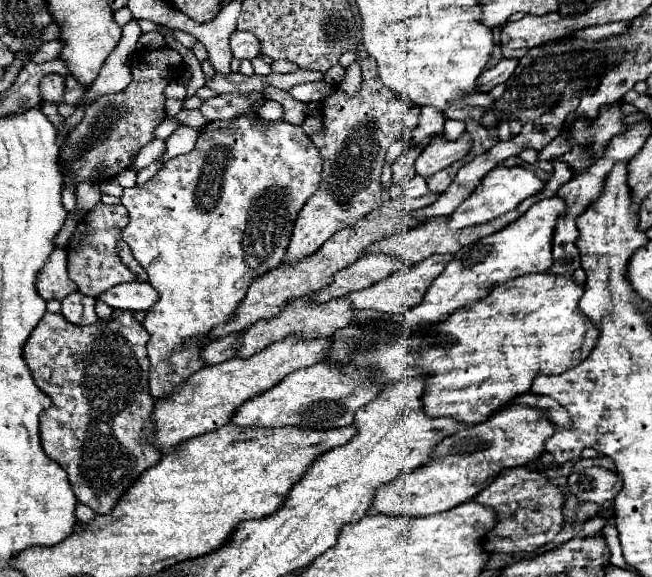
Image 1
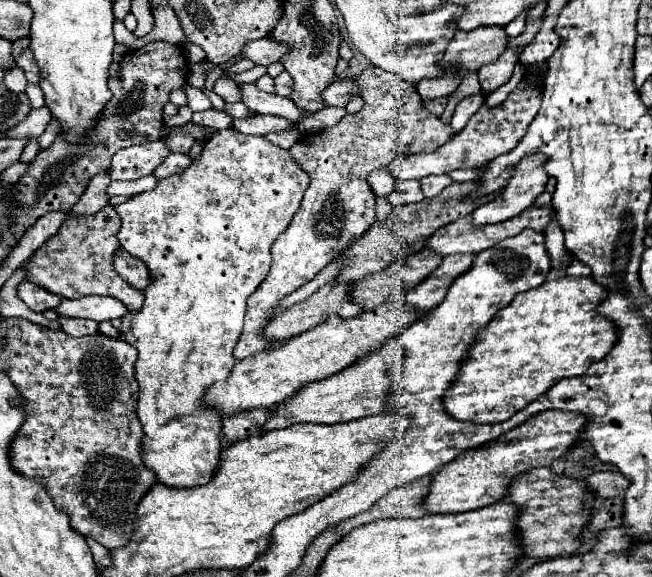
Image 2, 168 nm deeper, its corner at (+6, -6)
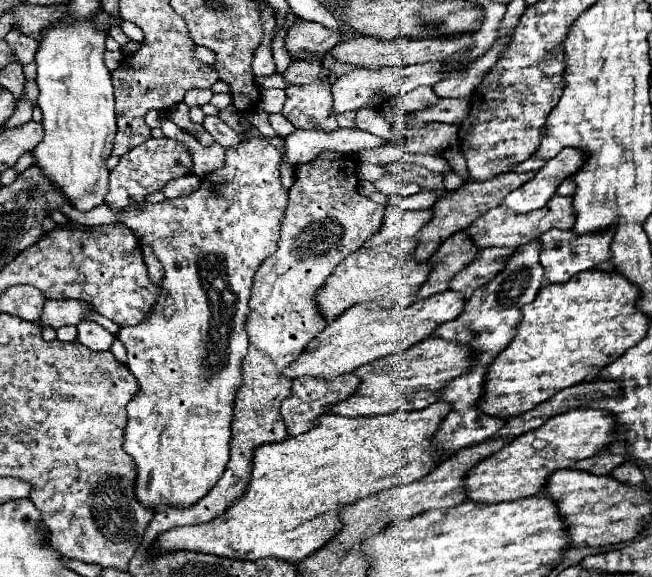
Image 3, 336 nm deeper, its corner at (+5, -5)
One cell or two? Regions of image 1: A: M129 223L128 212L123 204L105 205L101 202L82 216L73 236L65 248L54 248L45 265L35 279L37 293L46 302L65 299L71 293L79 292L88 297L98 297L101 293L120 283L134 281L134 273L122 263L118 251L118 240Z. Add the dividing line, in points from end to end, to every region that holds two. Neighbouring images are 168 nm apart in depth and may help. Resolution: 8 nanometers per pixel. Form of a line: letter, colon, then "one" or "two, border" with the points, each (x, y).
A: two, border (64, 248), (63, 250), (66, 254), (66, 273), (74, 282), (78, 291)

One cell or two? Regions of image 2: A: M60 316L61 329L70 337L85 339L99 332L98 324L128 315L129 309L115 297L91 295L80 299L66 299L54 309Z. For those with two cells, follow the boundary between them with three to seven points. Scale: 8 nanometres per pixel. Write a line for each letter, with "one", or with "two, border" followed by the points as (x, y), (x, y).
A: two, border (60, 316), (87, 318), (98, 323)

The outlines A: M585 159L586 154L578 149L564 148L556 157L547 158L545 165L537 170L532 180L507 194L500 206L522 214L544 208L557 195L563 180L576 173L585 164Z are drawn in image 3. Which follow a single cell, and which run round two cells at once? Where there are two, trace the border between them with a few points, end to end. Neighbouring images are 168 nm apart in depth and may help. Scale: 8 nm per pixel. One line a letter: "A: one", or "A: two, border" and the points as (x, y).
A: one

